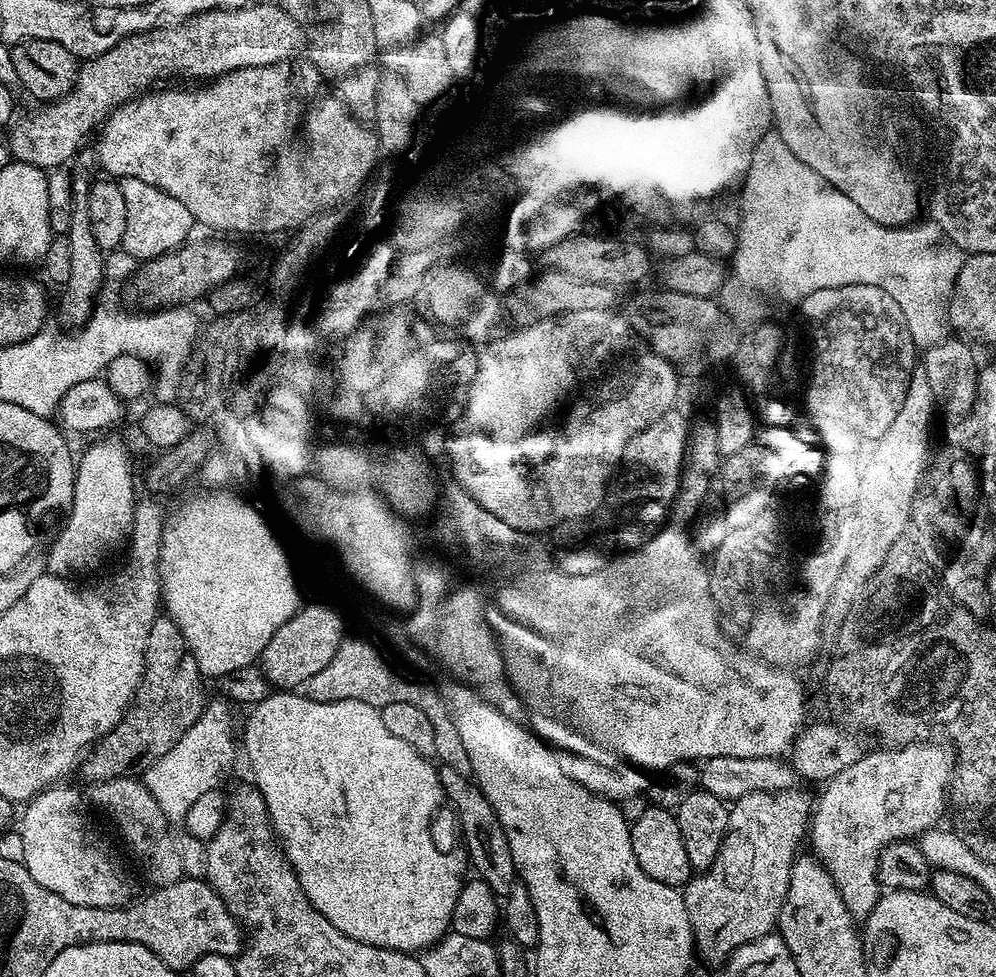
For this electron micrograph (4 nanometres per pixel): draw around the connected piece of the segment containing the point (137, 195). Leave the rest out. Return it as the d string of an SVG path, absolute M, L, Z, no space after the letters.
M122 176L118 183L122 203L126 206L126 228L122 230L120 242L120 248L126 254L132 255L138 262L153 260L162 254L173 252L193 235L194 221L190 210L186 210L178 198L170 198L170 194L158 190L158 186L150 186L150 182L142 182L142 178Z

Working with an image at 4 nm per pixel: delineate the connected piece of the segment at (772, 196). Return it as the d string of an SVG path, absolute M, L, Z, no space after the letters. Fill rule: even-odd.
M768 135L758 142L739 192L741 209L738 220L756 220L756 224L744 224L744 228L735 225L736 255L731 257L724 284L718 293L720 307L737 325L755 326L771 321L779 312L795 309L800 301L816 290L861 284L881 287L898 302L917 349L929 348L949 335L948 301L966 256L936 224L916 222L902 228L887 228L874 222L874 218L866 218L866 214L862 214L842 190L838 190L838 194L784 194L774 176L770 180Z

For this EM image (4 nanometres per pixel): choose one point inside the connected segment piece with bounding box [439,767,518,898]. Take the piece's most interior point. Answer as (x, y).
(488, 847)

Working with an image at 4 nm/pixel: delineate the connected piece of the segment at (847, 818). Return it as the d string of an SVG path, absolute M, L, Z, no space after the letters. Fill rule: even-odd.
M940 742L884 746L881 749L881 752L865 752L854 766L827 781L820 802L810 816L811 851L830 878L834 878L834 886L842 894L842 902L846 902L846 910L850 910L853 918L867 918L880 901L882 889L878 864L884 849L892 844L915 841L943 821L940 819L944 816L944 804L946 808L950 800L950 785L956 770L955 755Z

